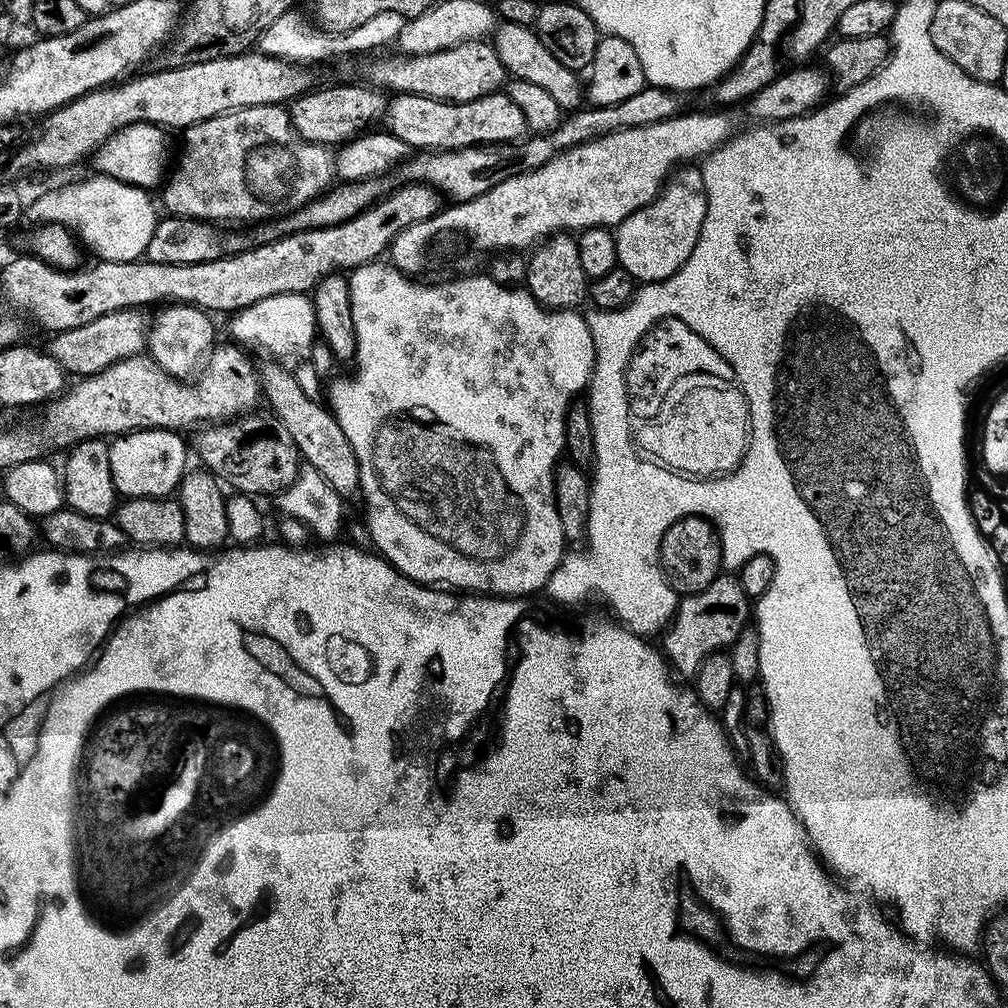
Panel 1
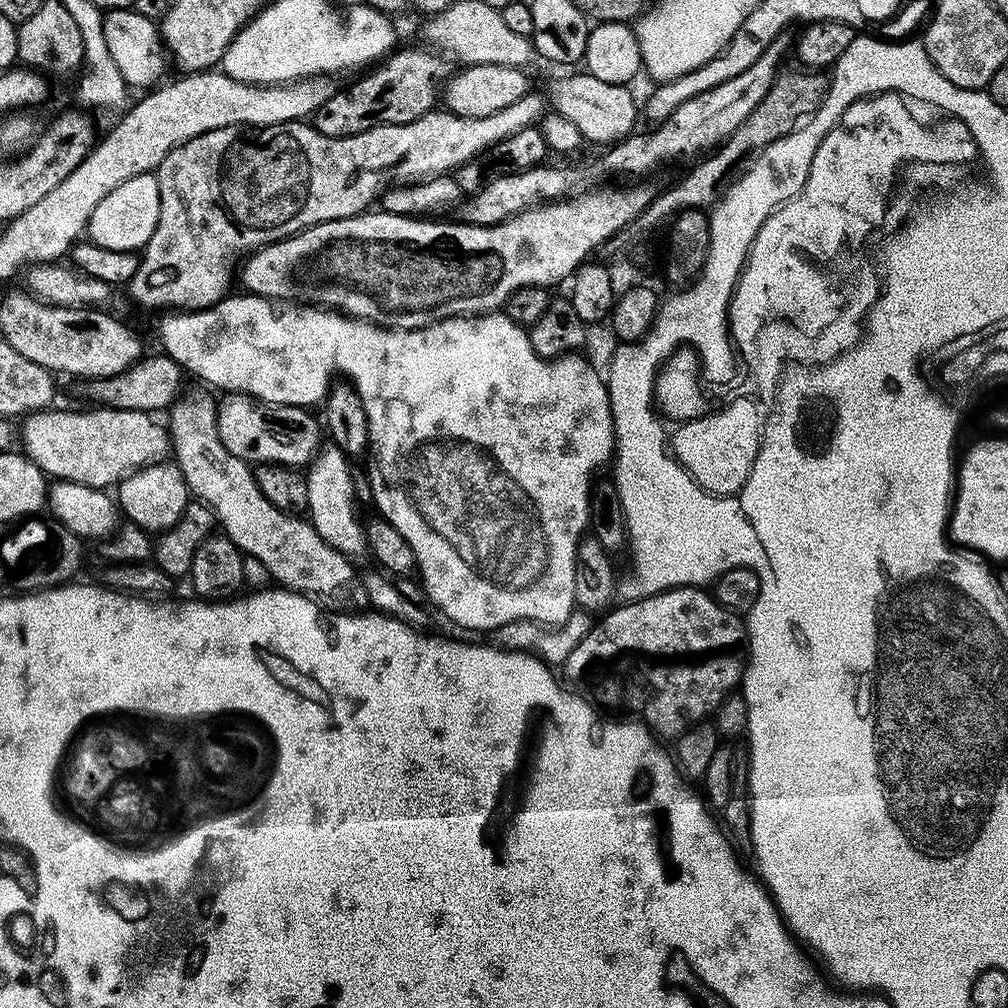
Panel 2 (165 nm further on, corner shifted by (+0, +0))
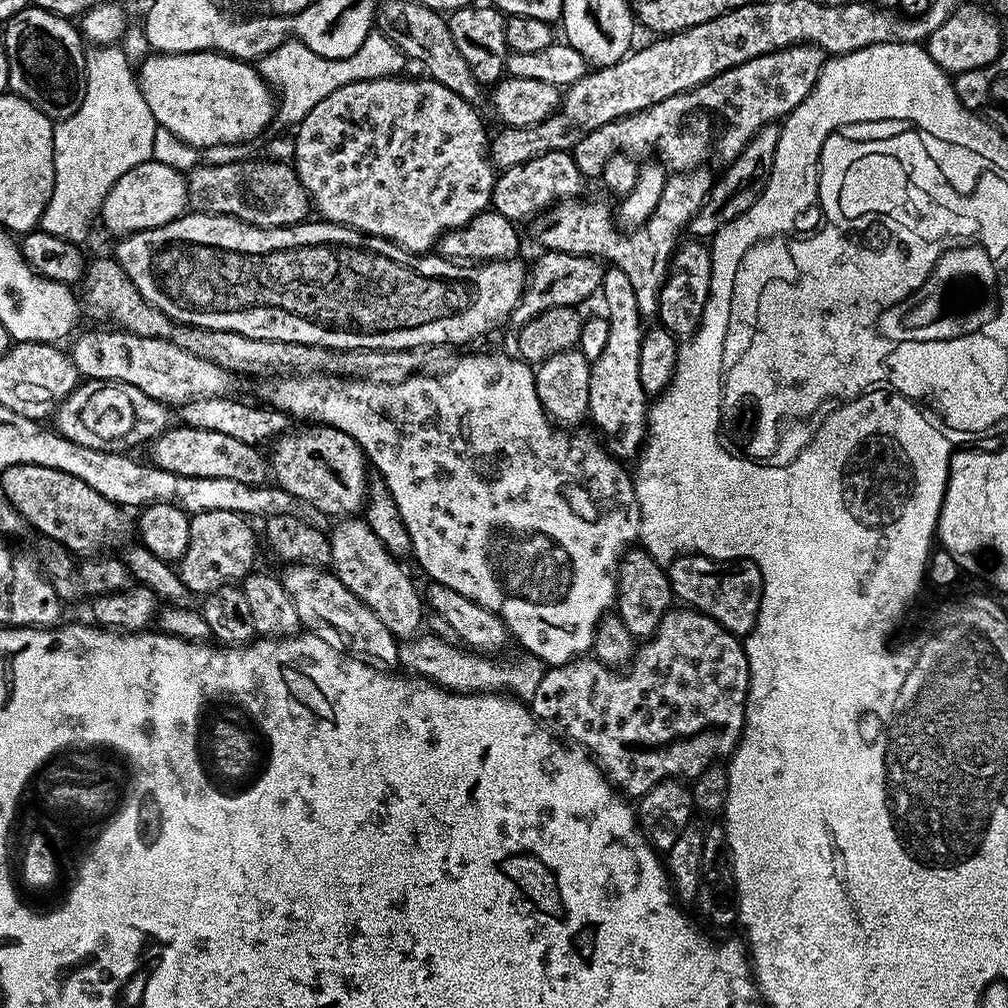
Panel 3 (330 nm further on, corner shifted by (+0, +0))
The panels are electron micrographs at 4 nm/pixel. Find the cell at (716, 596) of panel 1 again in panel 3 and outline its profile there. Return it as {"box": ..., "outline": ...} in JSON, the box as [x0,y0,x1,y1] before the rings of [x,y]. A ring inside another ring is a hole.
{"box":[530,606,748,798],"outline":[[[673,606],[668,609],[662,622],[658,622],[658,630],[654,630],[654,634],[635,649],[626,670],[608,668],[602,661],[588,654],[565,664],[553,664],[545,667],[542,682],[538,682],[538,690],[534,690],[534,698],[530,702],[530,711],[537,721],[543,722],[553,733],[559,734],[565,741],[571,742],[589,753],[592,759],[604,769],[613,785],[628,798],[645,796],[654,785],[663,780],[694,778],[698,774],[702,774],[702,770],[706,770],[711,764],[731,757],[732,753],[736,751],[736,745],[739,744],[741,736],[744,735],[744,710],[747,707],[748,655],[744,653],[741,637],[726,630],[718,622],[714,622],[714,618],[702,614],[696,608],[687,606]]]}

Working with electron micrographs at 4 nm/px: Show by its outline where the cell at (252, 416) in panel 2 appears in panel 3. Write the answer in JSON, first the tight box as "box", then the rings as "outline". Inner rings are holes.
{"box":[270,426,370,517],"outline":[[[340,426],[314,427],[318,428],[300,428],[297,432],[289,430],[275,438],[271,445],[272,456],[270,452],[270,468],[274,473],[274,480],[276,476],[275,483],[296,497],[301,505],[309,504],[324,516],[355,517],[363,509],[370,475],[370,464],[360,447],[360,441],[353,433]]]}

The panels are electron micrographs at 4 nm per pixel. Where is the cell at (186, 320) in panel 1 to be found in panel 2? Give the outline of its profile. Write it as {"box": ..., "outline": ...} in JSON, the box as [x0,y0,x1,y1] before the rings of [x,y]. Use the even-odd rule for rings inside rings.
{"box":[166,387,353,598],"outline":[[[198,387],[200,388],[190,389],[188,393],[185,391],[166,412],[166,427],[170,437],[170,448],[174,453],[174,463],[179,466],[180,473],[188,483],[189,493],[212,509],[215,523],[224,527],[221,528],[223,535],[228,536],[244,556],[258,558],[258,562],[266,565],[266,570],[270,570],[277,585],[290,588],[293,592],[311,594],[316,598],[328,596],[339,588],[350,587],[353,561],[334,550],[334,546],[327,544],[307,519],[278,510],[268,501],[266,494],[262,494],[248,461],[239,460],[234,454],[230,454],[230,450],[226,450],[226,446],[222,446],[217,397],[212,397],[212,392],[207,387]]]}

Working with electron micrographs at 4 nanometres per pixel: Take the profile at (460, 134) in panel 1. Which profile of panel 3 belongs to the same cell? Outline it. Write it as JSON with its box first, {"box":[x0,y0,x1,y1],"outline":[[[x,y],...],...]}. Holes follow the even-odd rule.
{"box":[491,151,586,222],"outline":[[[550,151],[503,169],[492,187],[491,207],[508,220],[528,222],[559,201],[579,197],[584,184],[586,178],[578,170],[571,151]]]}

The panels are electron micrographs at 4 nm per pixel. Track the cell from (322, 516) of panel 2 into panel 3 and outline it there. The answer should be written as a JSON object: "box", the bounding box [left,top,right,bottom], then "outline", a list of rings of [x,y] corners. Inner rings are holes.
{"box":[328,517,424,639],"outline":[[[345,517],[328,541],[332,551],[331,571],[356,597],[361,598],[382,619],[396,639],[411,639],[419,633],[424,604],[421,593],[401,564],[383,546],[378,536],[361,517]]]}

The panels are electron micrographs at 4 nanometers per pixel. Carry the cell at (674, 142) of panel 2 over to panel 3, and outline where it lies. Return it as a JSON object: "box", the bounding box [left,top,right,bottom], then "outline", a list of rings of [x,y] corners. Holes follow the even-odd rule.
{"box":[530,170,713,318],"outline":[[[704,170],[672,172],[662,190],[662,198],[658,198],[658,206],[654,206],[654,214],[650,214],[650,218],[641,228],[635,228],[627,234],[621,234],[614,227],[614,212],[611,207],[607,208],[600,200],[591,204],[590,201],[584,200],[585,198],[562,200],[553,204],[535,217],[530,227],[537,242],[541,244],[541,249],[595,256],[622,269],[634,285],[641,316],[652,318],[658,310],[658,298],[672,261],[672,254],[681,243],[680,235],[685,235],[688,223],[694,218],[694,214],[698,214],[712,185],[713,181],[710,176],[708,180]]]}

